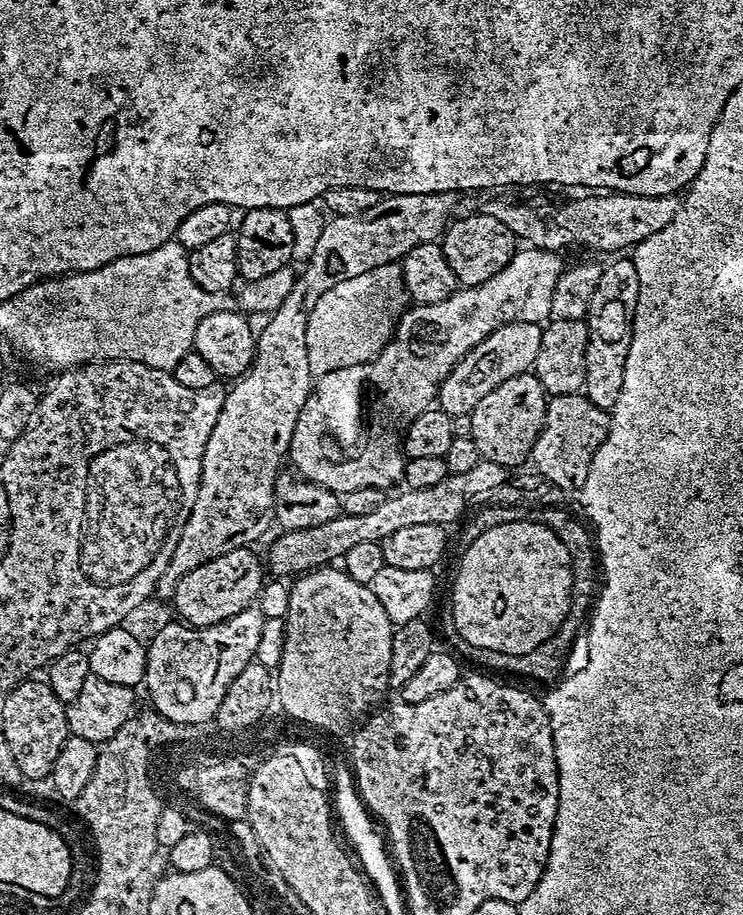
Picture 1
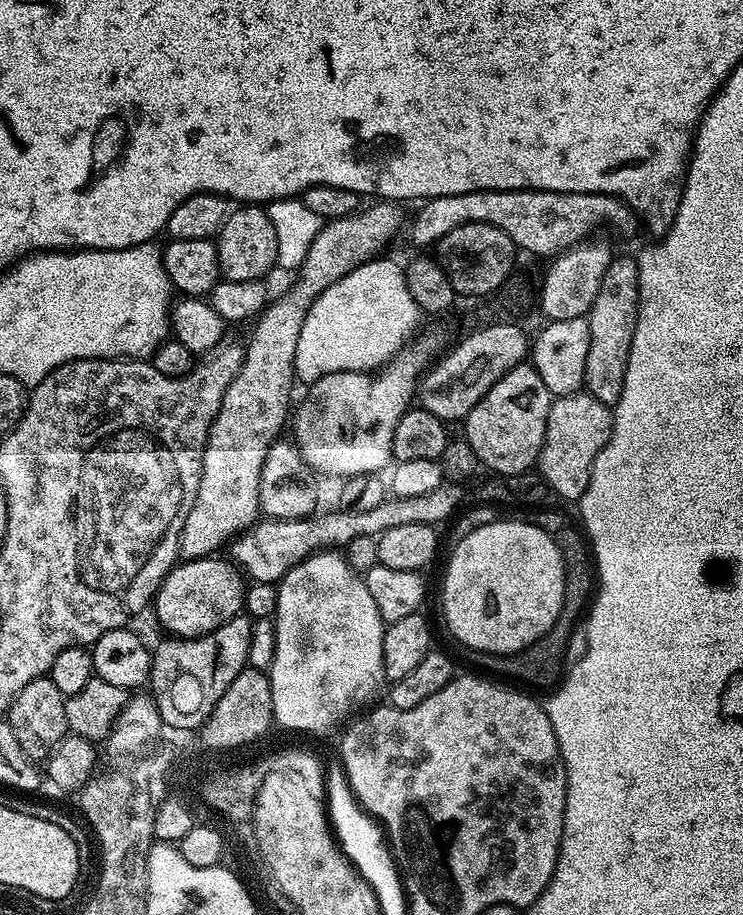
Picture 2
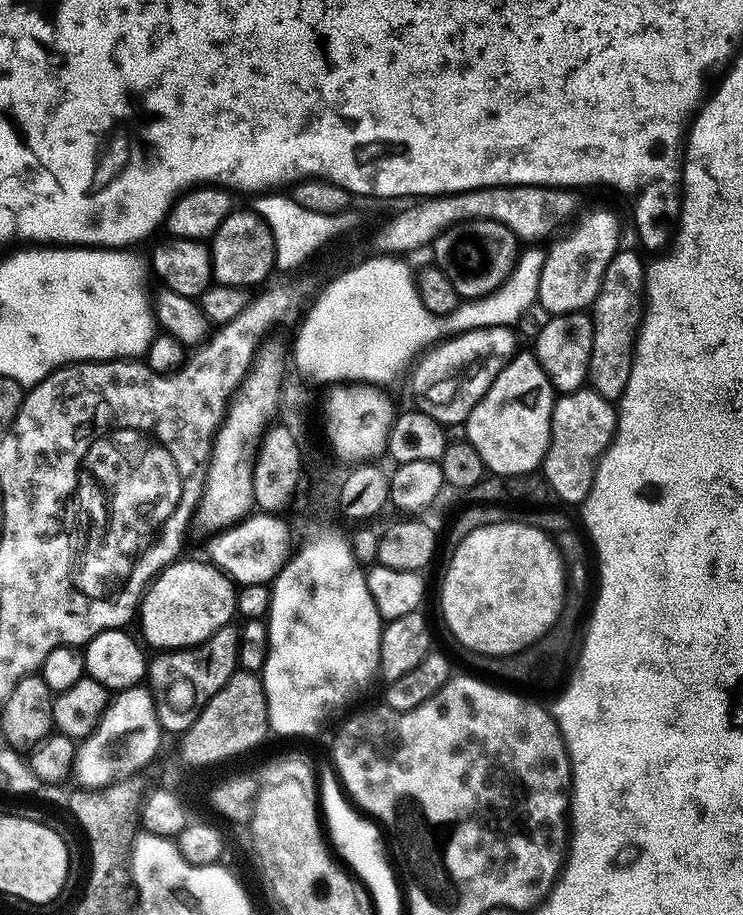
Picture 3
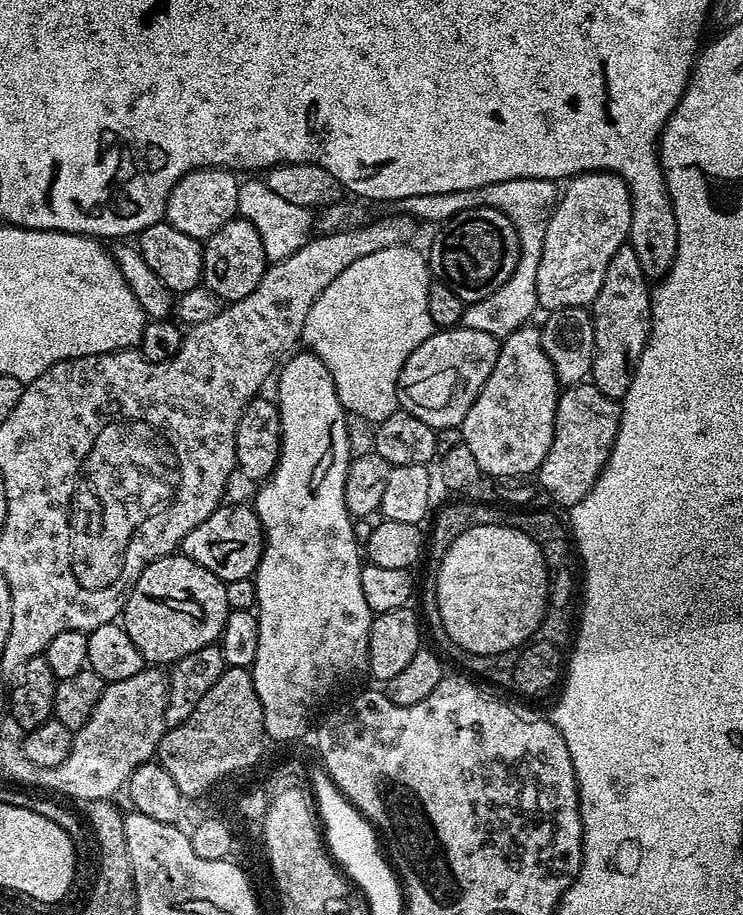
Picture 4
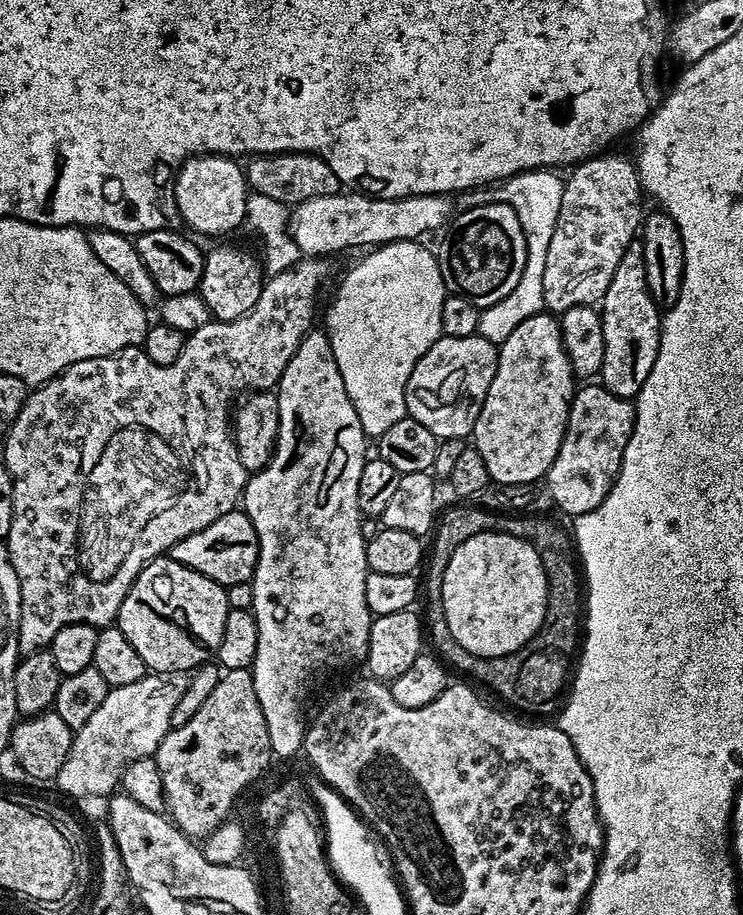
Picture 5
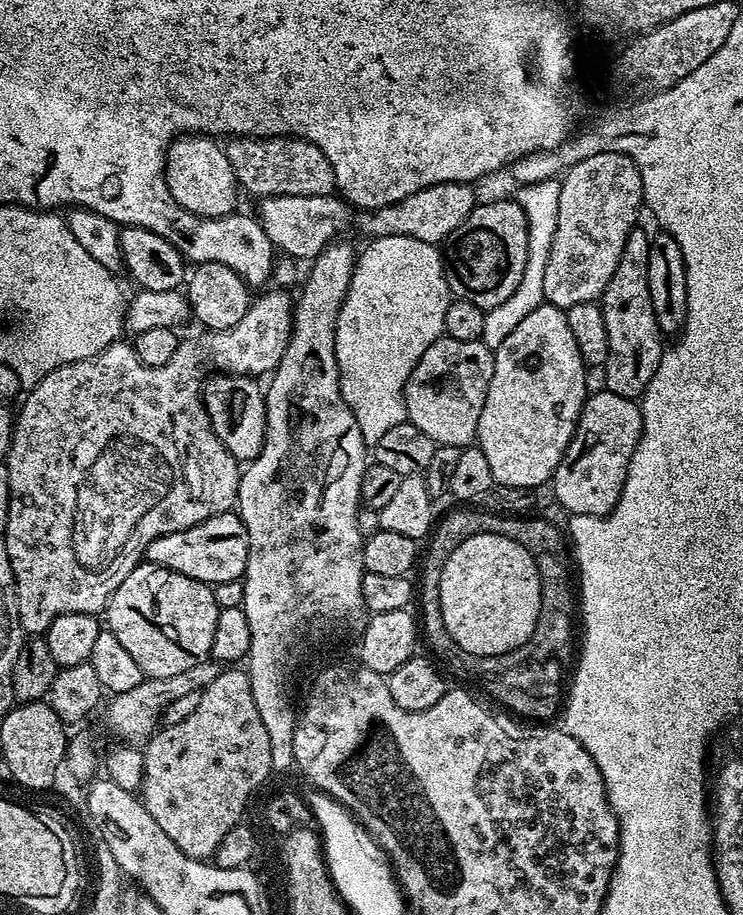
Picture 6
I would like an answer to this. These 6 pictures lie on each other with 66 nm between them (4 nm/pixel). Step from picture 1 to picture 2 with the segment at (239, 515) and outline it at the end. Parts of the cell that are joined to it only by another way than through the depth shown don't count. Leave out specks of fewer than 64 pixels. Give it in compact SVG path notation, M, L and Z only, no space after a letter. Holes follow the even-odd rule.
M387 198L381 199L379 202L372 202L368 209L365 207L363 210L357 211L351 216L344 216L341 220L331 220L323 225L323 228L318 233L313 244L309 248L309 253L306 254L306 258L301 262L298 269L298 275L296 281L292 284L292 289L281 298L280 301L277 299L274 303L271 303L267 308L264 309L262 315L259 317L258 322L260 325L257 326L256 330L252 334L252 338L246 342L246 351L244 354L244 365L238 370L238 374L234 378L234 382L230 384L226 390L226 394L222 398L220 403L220 409L216 415L216 420L212 424L212 429L208 431L208 444L204 447L204 465L202 466L202 474L200 475L200 485L198 486L198 494L194 498L194 506L190 506L190 514L186 514L186 522L182 526L180 531L180 551L179 555L184 560L203 560L211 557L220 547L227 545L229 542L236 539L241 532L247 532L253 524L257 523L261 519L262 513L260 511L260 479L262 478L262 466L264 465L264 459L266 454L272 448L273 444L277 443L281 439L280 431L284 428L284 423L289 423L290 420L290 408L288 412L288 399L292 396L292 384L296 380L296 351L298 350L298 338L302 334L302 326L306 322L306 314L310 310L310 306L316 301L319 296L330 286L334 286L334 282L341 280L346 274L350 274L358 266L367 264L369 260L377 259L381 255L380 252L396 235L401 232L406 224L406 216L404 220L404 212L399 203L393 202Z

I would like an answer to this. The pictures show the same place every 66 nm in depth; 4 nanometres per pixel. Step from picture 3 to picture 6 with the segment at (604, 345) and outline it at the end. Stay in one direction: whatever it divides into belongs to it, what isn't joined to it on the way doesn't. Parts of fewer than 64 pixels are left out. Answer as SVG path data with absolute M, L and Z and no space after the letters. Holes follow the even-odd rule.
M633 228L626 238L622 258L618 258L618 270L614 270L614 278L610 278L604 295L598 301L606 318L606 338L610 338L610 350L602 366L603 387L631 400L643 396L650 378L654 378L654 370L658 370L662 351L662 333L650 302L650 236L642 228Z

